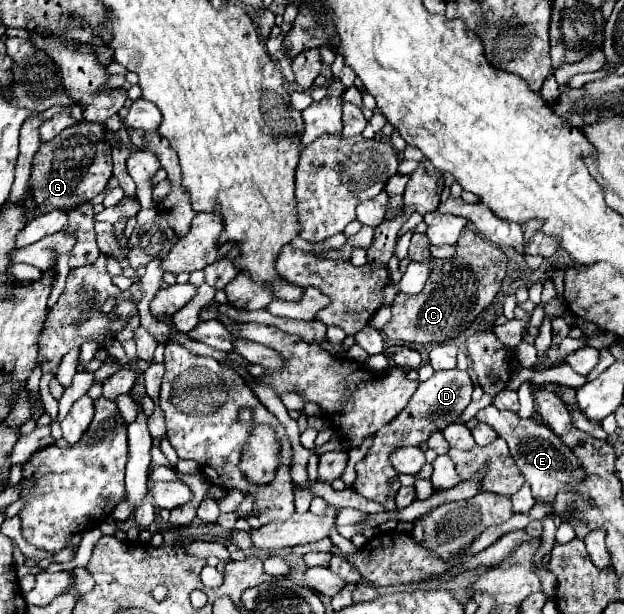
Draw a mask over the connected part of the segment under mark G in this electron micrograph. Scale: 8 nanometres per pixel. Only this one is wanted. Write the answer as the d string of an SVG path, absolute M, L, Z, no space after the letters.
M81 122L63 130L51 142L43 142L33 158L33 202L37 204L39 214L51 210L69 210L77 204L93 200L99 192L105 190L113 162L111 150L105 140L105 132L99 124Z

